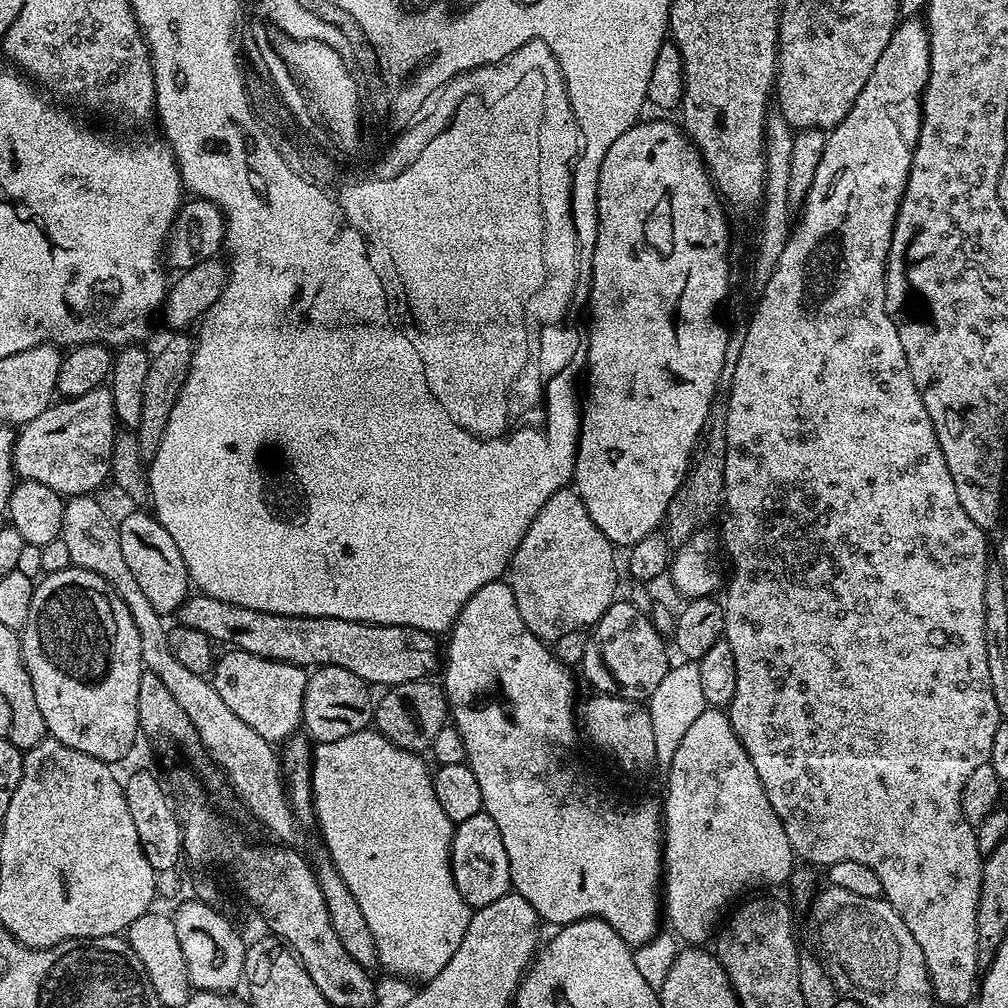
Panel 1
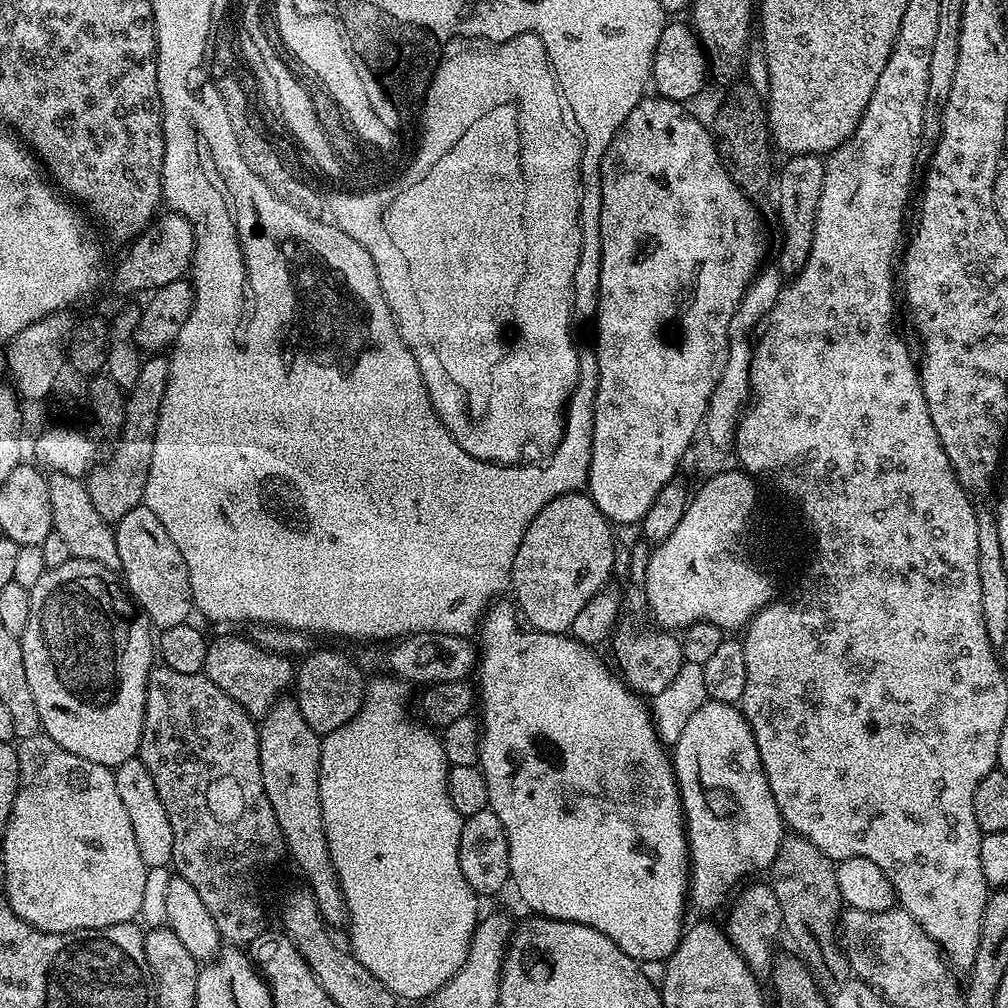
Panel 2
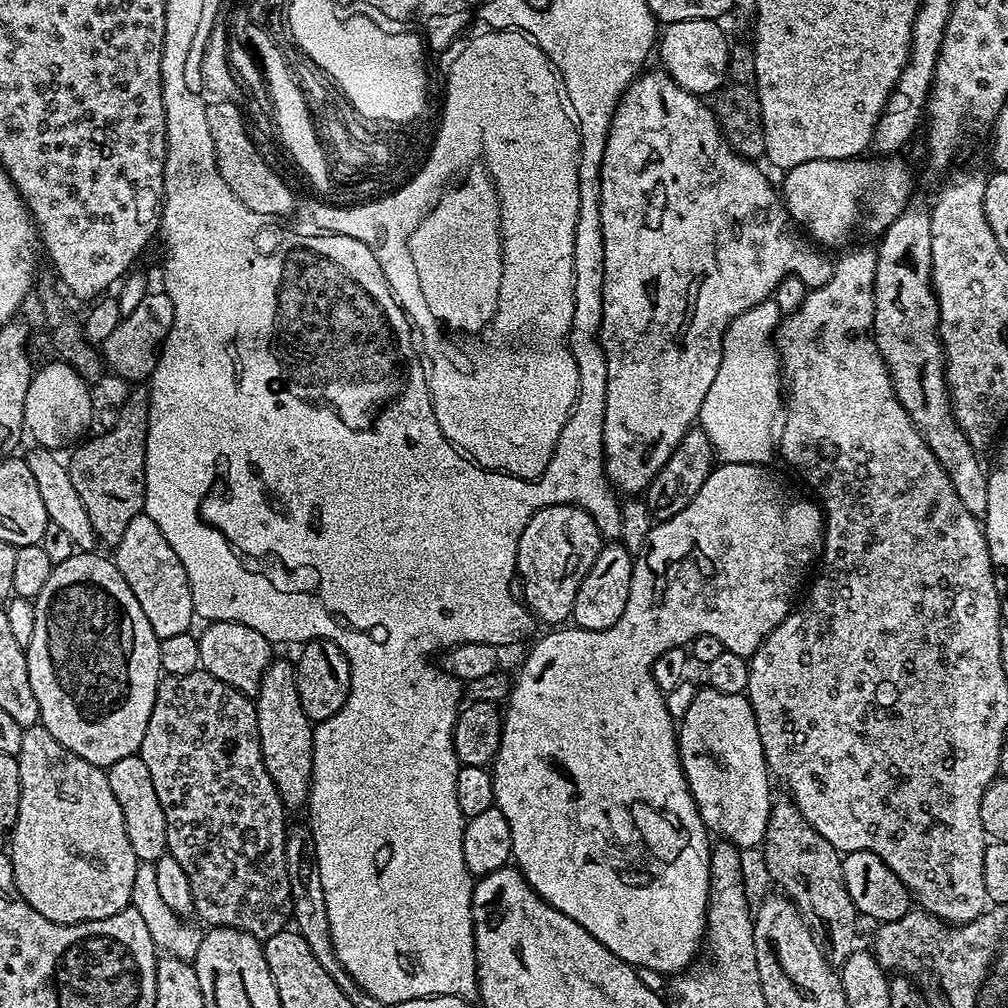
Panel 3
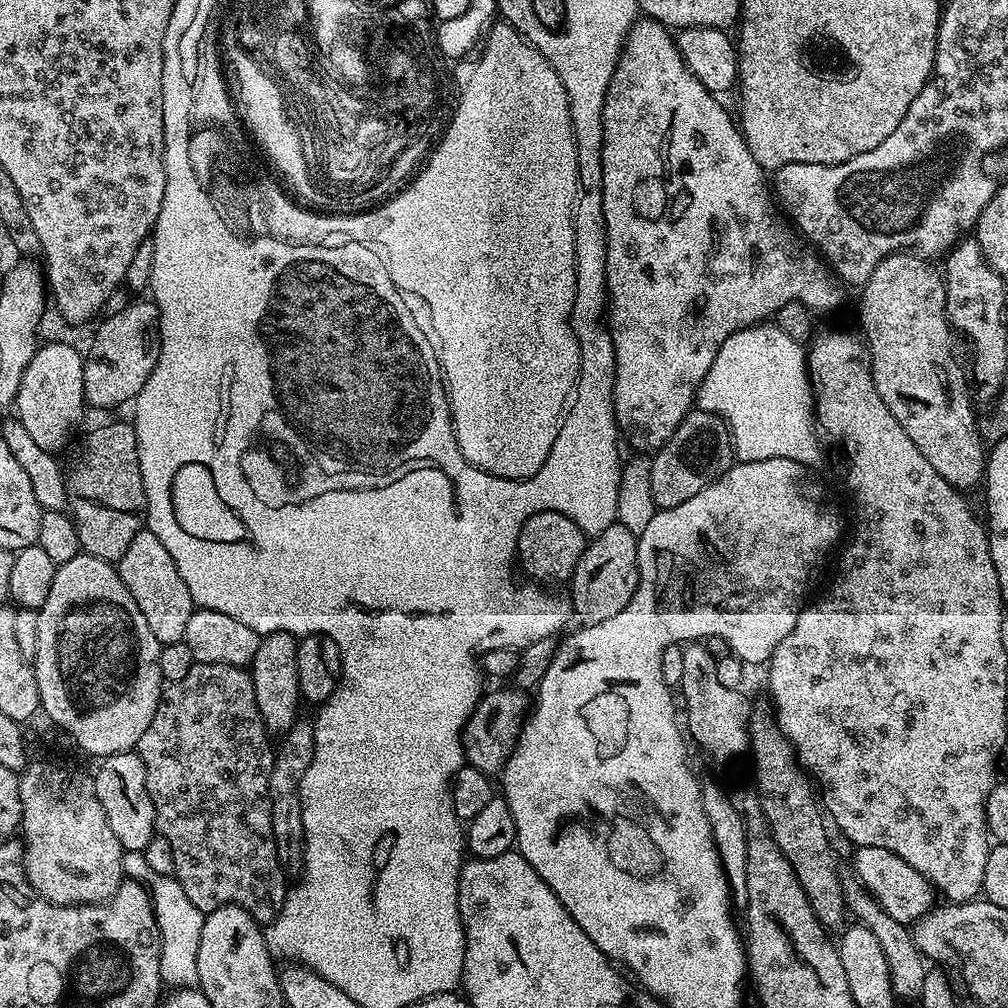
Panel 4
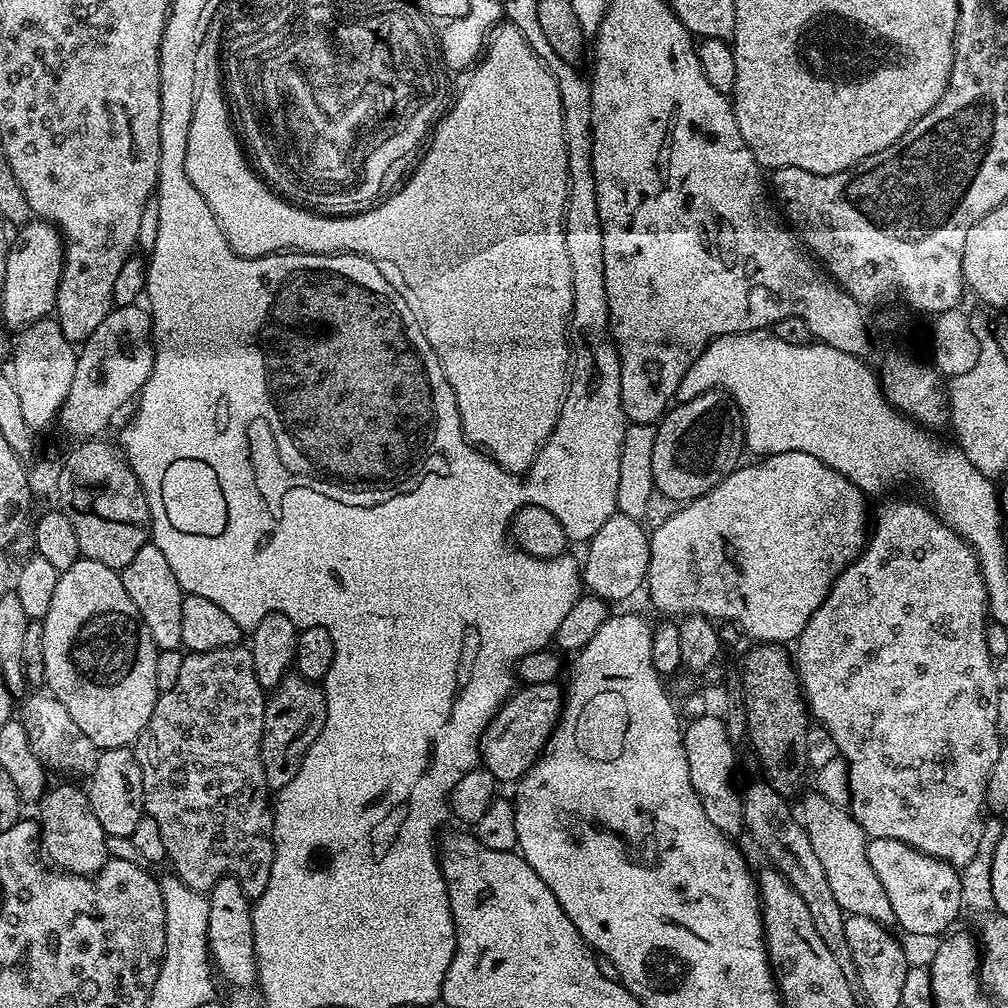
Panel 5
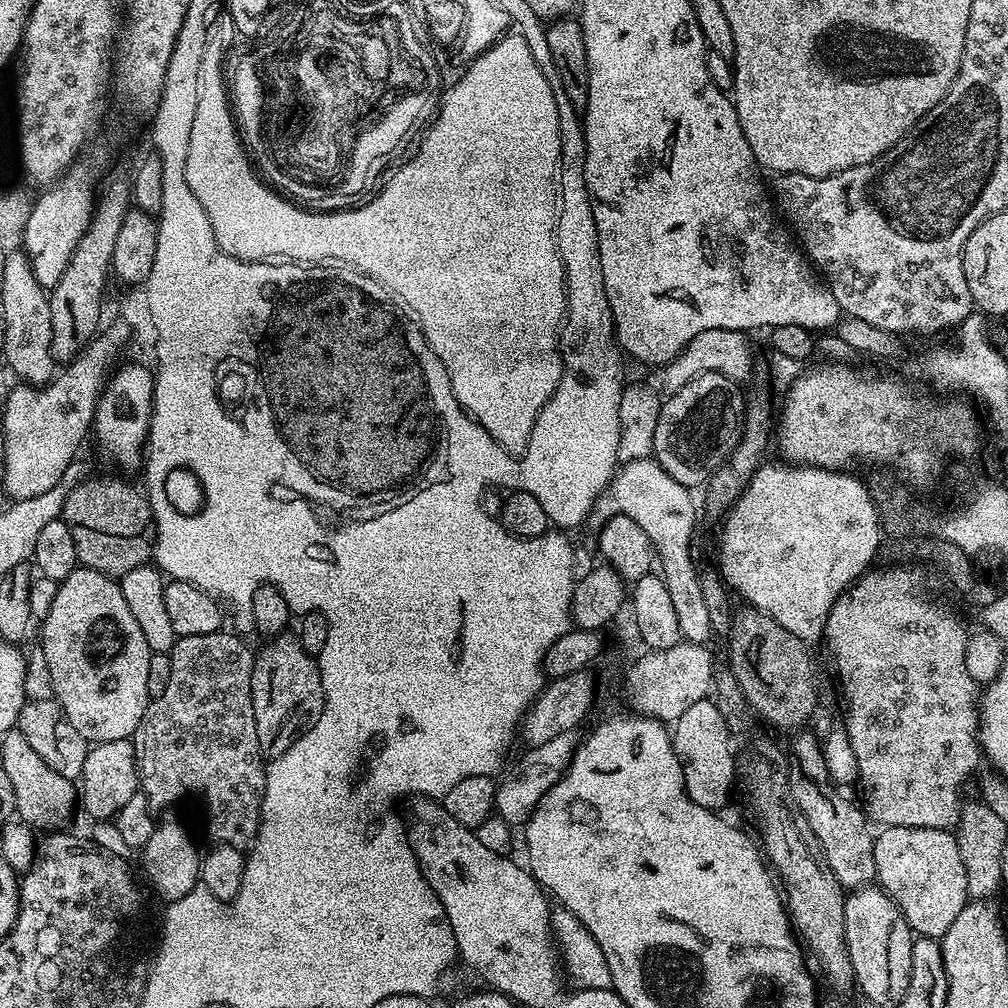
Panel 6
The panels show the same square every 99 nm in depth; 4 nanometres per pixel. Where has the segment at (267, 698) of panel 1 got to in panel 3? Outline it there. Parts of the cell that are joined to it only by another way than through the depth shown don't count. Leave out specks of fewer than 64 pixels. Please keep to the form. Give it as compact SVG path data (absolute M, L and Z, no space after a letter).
M214 620L205 623L203 627L204 633L199 633L198 636L200 668L218 678L218 682L226 682L226 686L234 686L234 690L255 697L260 689L262 674L266 674L269 664L274 659L274 645L262 638L258 630L242 626L238 622Z

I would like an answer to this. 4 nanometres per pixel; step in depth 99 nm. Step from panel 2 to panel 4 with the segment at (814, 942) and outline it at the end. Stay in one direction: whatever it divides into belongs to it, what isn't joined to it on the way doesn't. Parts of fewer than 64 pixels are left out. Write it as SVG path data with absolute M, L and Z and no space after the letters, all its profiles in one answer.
M757 703L753 707L749 739L752 772L756 775L754 787L774 842L790 862L818 922L825 930L839 929L846 917L844 880L836 870L836 858L832 854L832 844L828 841L829 825L818 803L817 793L816 796L812 793L813 781L804 765L797 760L795 746L776 725L775 715L767 703Z

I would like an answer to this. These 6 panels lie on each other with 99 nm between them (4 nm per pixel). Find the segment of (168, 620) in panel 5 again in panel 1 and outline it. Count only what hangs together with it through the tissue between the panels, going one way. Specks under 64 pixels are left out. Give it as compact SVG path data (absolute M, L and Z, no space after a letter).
M132 511L136 512L130 513L118 524L122 542L122 558L126 558L126 563L129 564L130 571L134 573L134 579L138 581L142 594L146 594L146 599L150 601L150 606L154 606L154 610L158 610L161 614L179 613L180 605L190 595L190 581L186 562L182 562L182 553L178 550L174 538L166 534L166 526L158 523L151 511Z

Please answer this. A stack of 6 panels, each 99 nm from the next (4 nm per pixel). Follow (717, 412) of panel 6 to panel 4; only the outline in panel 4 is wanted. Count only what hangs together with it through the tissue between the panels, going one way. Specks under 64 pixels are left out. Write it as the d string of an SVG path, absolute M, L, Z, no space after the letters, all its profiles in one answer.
M693 407L678 422L674 434L651 457L650 484L657 509L682 506L686 498L694 498L698 490L714 483L734 463L732 432L718 414Z

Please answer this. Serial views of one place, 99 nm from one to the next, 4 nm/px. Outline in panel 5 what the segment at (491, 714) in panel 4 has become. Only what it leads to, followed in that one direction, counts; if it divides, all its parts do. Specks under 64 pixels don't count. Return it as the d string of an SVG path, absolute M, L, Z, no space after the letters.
M556 682L517 687L504 705L492 715L483 736L479 737L479 763L498 782L516 782L527 776L529 768L540 759L540 753L544 751L556 723L560 721L565 699L561 685Z

